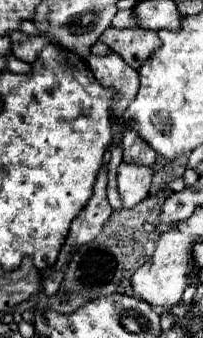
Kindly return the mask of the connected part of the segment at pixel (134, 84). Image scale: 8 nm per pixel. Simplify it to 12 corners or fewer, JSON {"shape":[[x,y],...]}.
{"shape":[[115,50],[91,54],[87,64],[99,82],[117,90],[111,112],[123,110],[139,90],[133,70]]}

